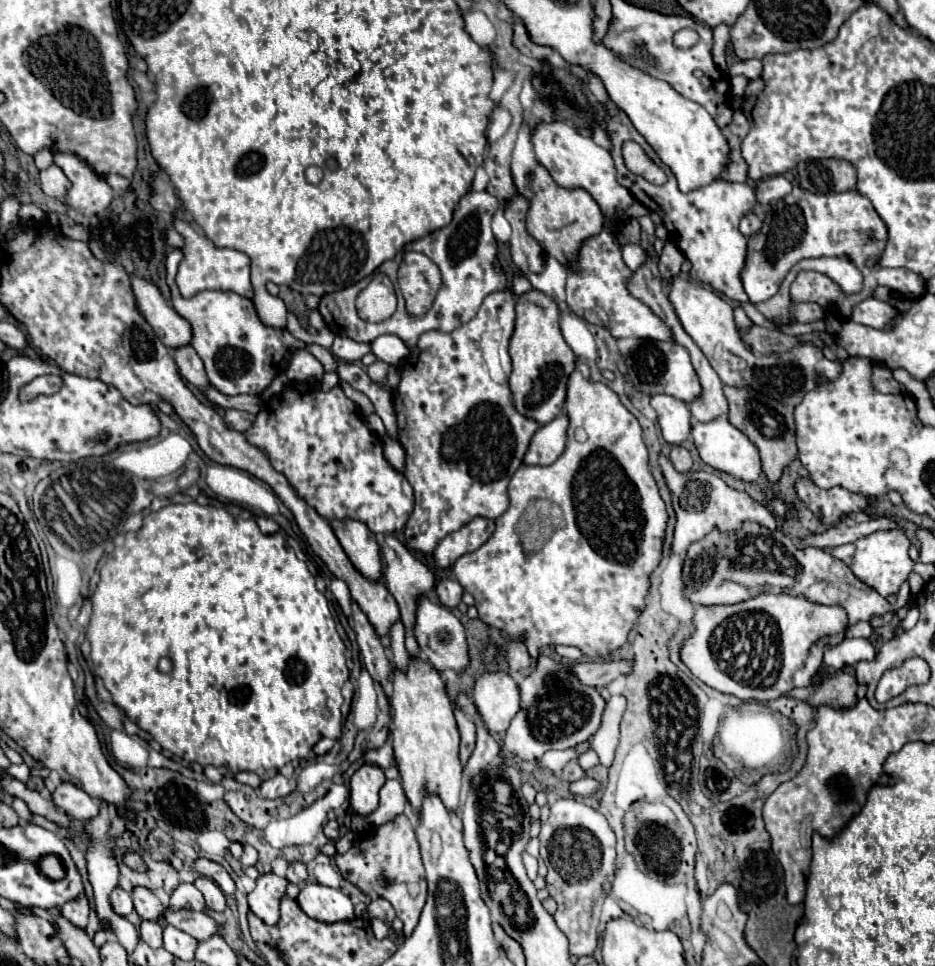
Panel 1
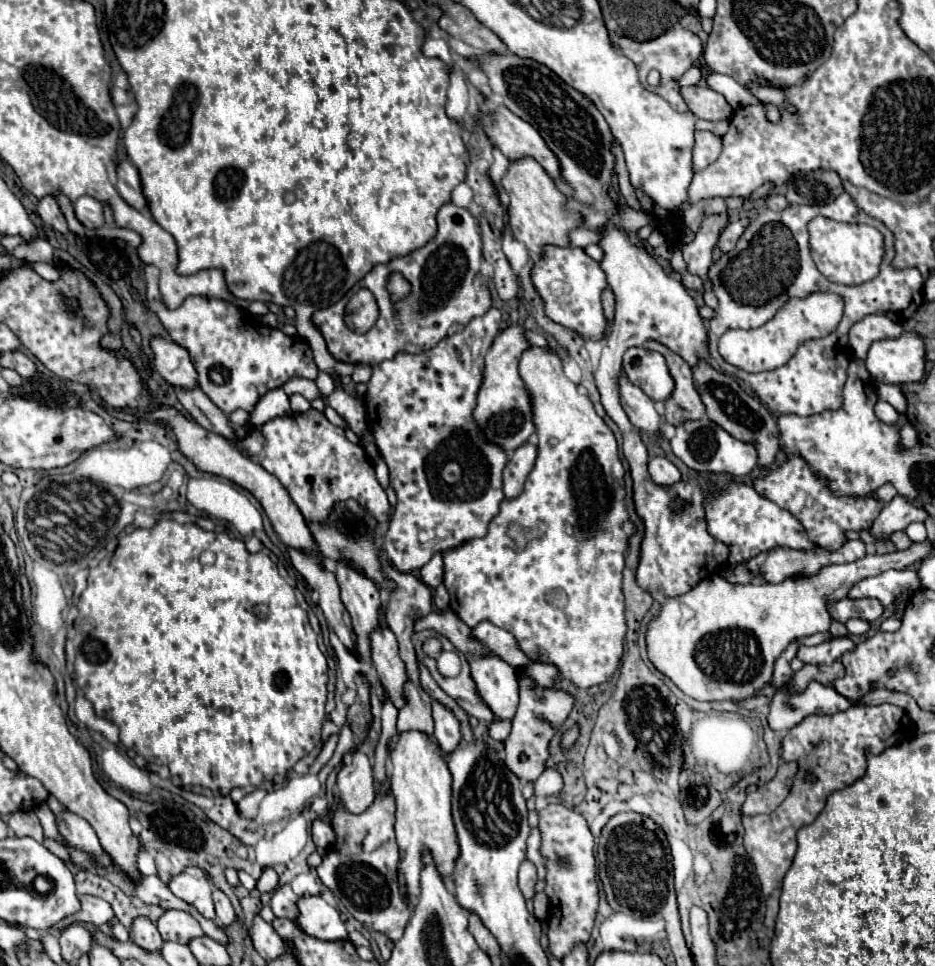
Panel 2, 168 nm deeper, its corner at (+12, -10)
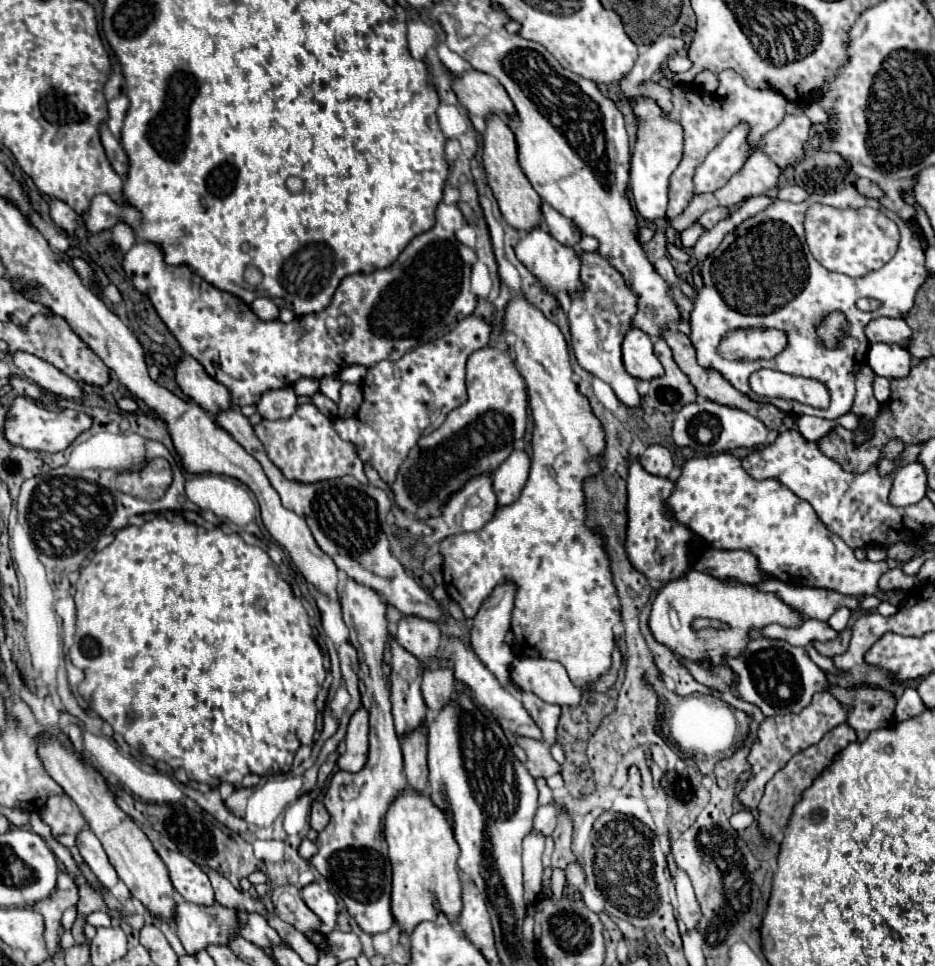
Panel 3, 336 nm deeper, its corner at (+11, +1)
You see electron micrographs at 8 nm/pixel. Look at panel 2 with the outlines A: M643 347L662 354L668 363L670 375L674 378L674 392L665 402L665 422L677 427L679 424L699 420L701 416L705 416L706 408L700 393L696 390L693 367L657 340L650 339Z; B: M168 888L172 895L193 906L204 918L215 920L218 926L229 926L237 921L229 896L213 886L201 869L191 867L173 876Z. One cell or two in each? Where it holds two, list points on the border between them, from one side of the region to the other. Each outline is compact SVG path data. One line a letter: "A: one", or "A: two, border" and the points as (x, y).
A: one
B: two, border (215, 887), (211, 892), (215, 919)

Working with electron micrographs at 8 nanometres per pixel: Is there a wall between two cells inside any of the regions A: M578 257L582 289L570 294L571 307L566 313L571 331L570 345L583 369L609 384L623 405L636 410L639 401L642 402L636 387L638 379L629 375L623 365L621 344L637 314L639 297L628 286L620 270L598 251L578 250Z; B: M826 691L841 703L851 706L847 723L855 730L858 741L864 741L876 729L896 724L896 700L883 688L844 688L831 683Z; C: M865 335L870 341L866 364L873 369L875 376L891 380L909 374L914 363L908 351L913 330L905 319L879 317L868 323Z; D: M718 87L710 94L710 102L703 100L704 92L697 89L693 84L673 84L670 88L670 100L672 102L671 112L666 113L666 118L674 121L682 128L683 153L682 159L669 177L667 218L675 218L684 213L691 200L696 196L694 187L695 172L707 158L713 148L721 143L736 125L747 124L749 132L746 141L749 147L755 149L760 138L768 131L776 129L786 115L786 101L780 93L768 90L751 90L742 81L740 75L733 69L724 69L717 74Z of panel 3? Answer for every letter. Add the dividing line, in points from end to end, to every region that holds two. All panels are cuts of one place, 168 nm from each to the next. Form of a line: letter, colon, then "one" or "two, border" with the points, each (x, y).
A: one
B: one
C: two, border (870, 344), (873, 342), (886, 342), (907, 349)
D: one

